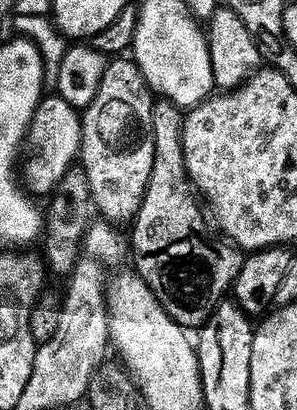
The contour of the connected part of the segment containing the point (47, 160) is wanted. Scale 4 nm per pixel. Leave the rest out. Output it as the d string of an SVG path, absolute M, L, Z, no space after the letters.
M58 95L45 96L40 103L40 110L34 115L31 127L28 128L22 150L22 181L33 198L47 198L59 190L62 179L66 179L68 172L77 164L83 134L81 110L70 107L70 103L66 103L66 99Z

